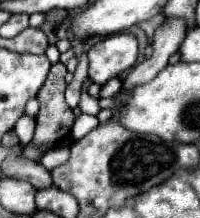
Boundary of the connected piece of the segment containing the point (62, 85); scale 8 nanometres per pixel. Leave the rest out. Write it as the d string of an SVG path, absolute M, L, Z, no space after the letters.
M58 62L51 66L46 83L38 91L40 111L36 117L34 139L28 147L24 147L24 159L40 161L42 147L56 147L58 141L70 137L70 129L74 125L74 113L64 101L64 89L67 87L66 66Z

